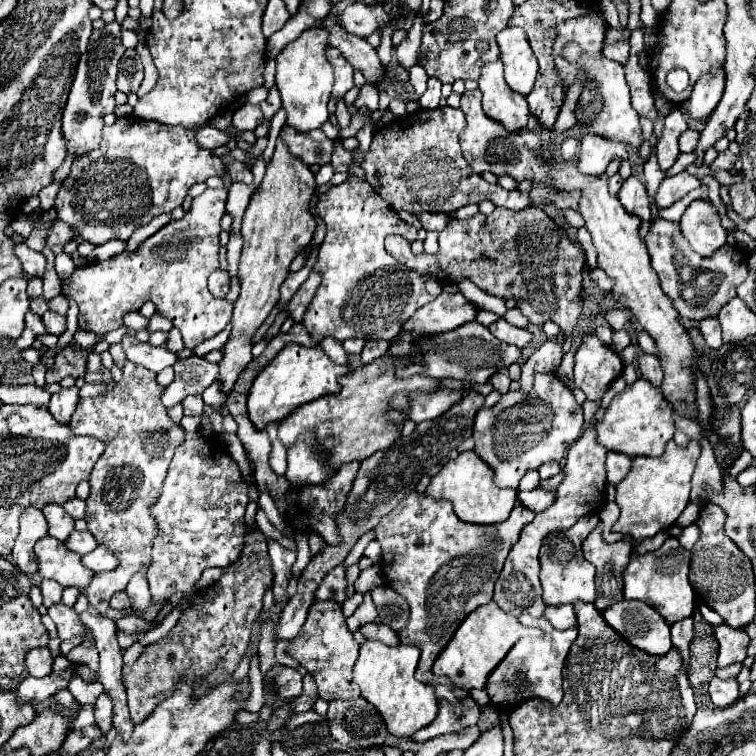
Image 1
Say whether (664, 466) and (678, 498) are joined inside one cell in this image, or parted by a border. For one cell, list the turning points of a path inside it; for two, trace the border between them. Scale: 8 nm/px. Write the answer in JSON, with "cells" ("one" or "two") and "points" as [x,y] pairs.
{"cells":"one","points":[[662,483]]}

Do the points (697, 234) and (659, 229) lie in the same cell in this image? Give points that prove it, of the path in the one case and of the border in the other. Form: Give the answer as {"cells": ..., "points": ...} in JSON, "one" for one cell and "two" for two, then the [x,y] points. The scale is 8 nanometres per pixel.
{"cells":"two","points":[[681,222],[681,231],[687,238],[687,243],[690,243],[692,250],[700,256],[713,256],[713,253],[718,248],[727,244]]}

